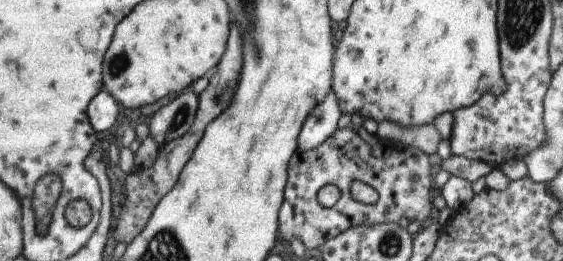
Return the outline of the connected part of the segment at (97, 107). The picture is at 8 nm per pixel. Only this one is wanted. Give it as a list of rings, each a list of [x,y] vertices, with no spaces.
[[[103,88],[97,93],[97,96],[89,100],[87,118],[89,118],[89,124],[102,139],[105,138],[107,130],[113,126],[113,122],[117,120],[120,109],[118,102],[111,98]]]

